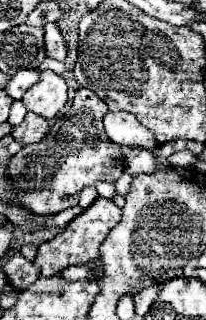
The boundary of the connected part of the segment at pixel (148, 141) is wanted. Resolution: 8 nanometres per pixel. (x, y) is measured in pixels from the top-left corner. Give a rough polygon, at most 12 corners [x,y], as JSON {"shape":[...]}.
{"shape":[[131,112],[103,116],[109,140],[117,144],[157,146]]}

